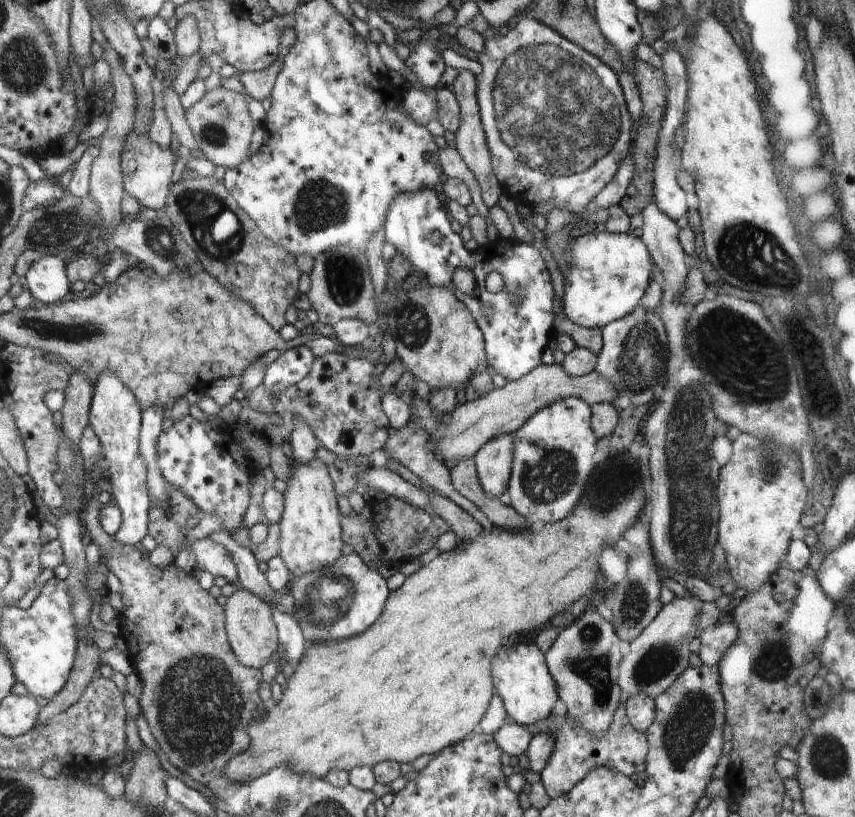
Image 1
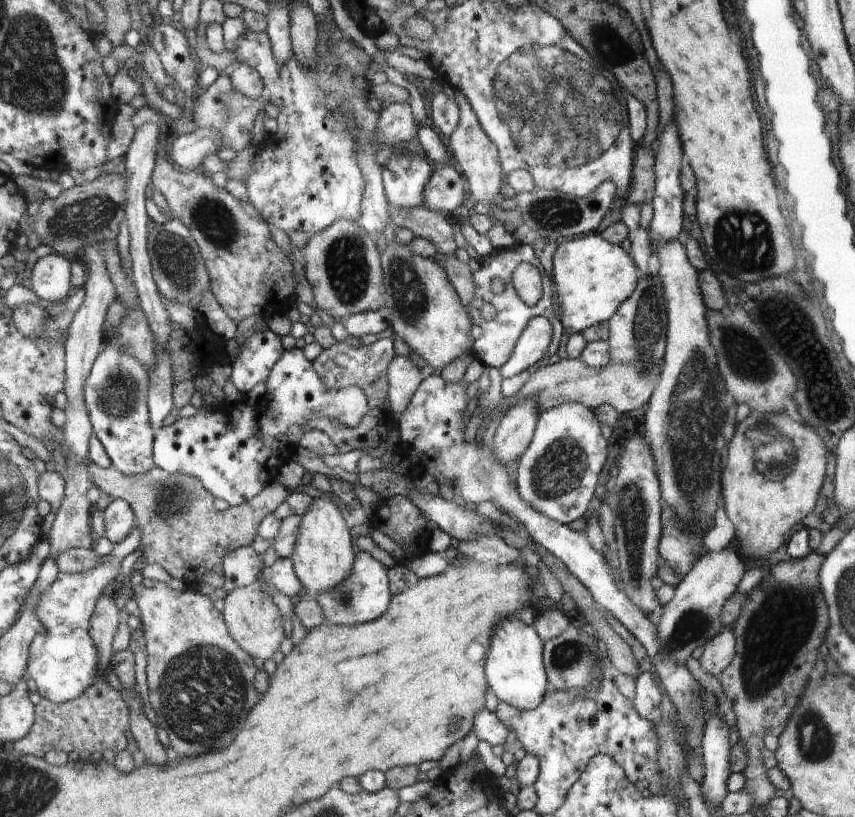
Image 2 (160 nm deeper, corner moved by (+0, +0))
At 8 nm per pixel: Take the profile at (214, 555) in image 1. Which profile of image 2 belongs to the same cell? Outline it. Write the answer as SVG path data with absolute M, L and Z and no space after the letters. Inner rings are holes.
M260 536L256 538L256 546L240 546L222 559L223 588L227 594L238 587L255 586L265 567L263 554L270 545Z

